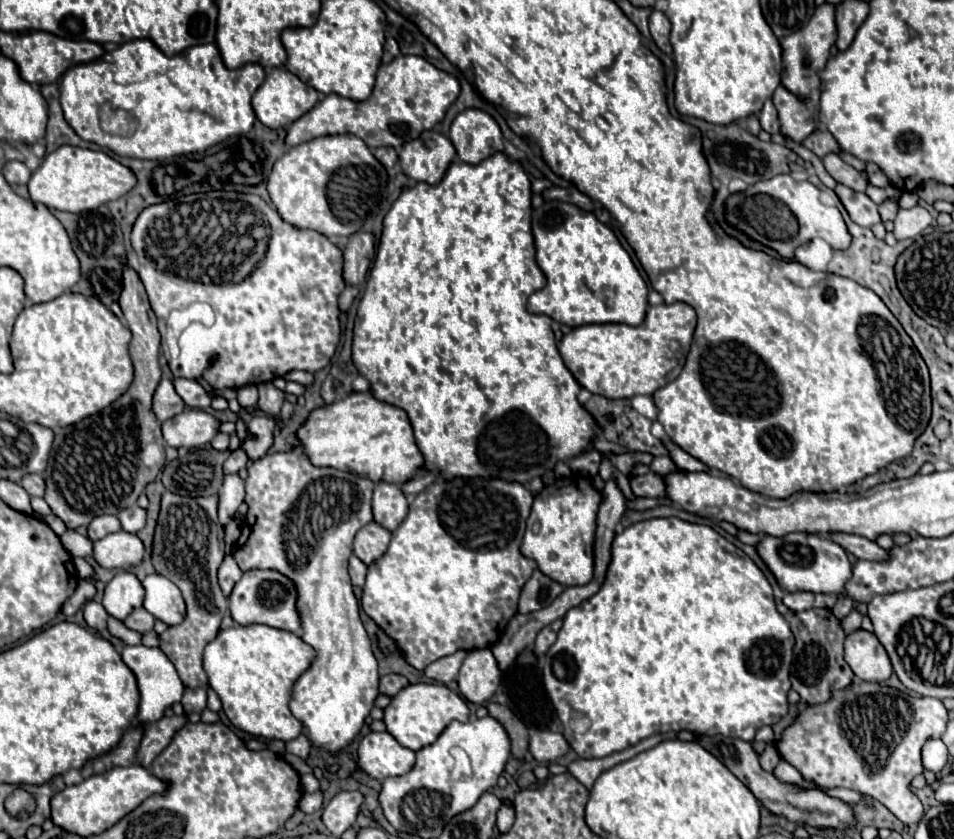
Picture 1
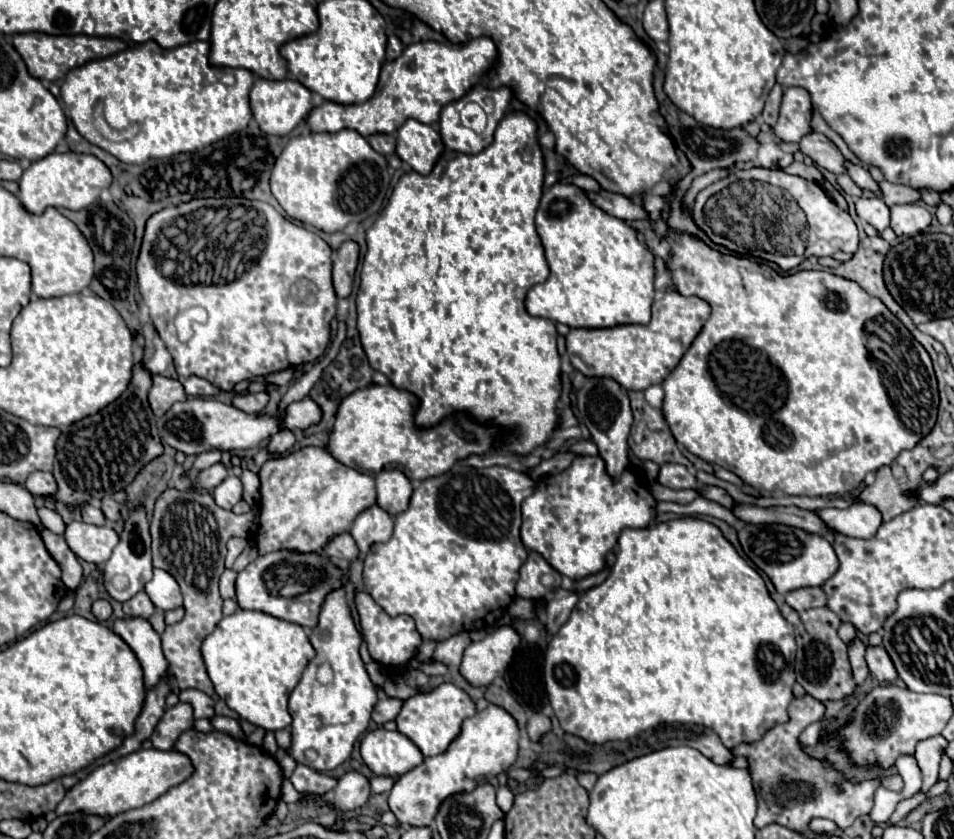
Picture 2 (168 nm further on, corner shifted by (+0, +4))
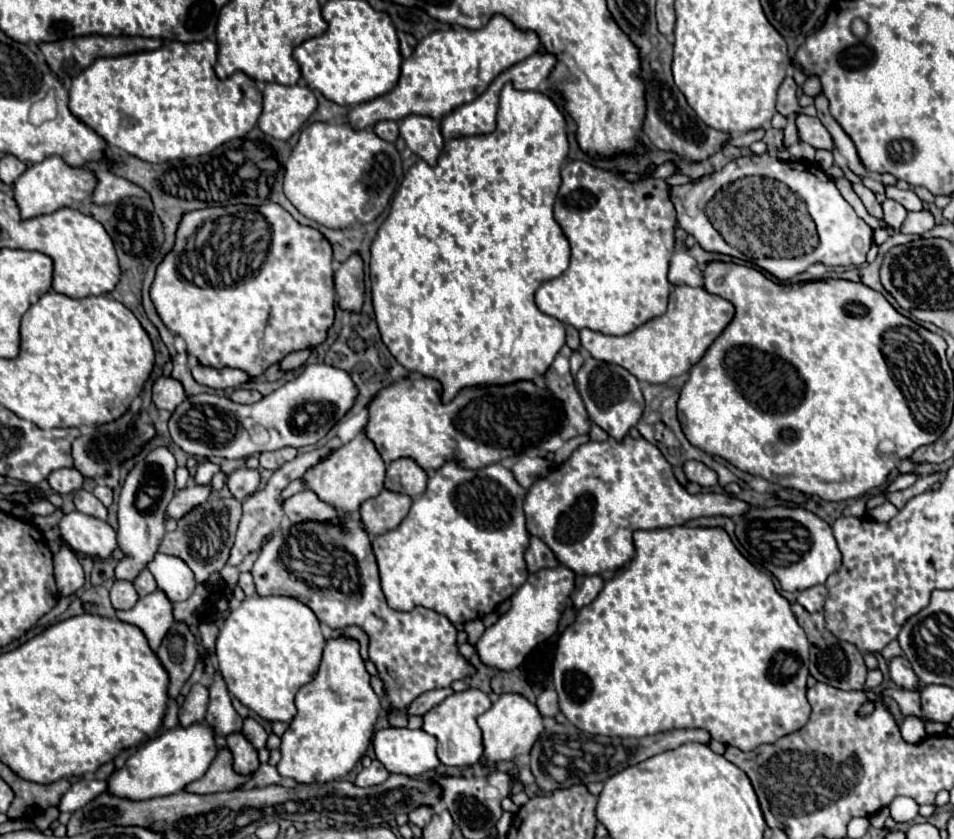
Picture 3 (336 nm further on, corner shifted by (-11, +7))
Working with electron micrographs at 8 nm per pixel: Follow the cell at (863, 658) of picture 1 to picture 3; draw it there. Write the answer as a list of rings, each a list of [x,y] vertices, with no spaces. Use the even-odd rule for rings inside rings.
[[[893,657],[889,661],[889,671],[891,671],[891,679],[899,687],[903,687],[903,689],[915,689],[917,687],[917,675],[913,673],[907,657]]]

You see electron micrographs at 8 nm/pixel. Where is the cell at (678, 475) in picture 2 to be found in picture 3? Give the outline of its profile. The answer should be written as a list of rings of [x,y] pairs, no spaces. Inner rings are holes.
[[[689,461],[689,463],[683,463],[683,473],[689,481],[693,483],[699,483],[701,487],[711,487],[711,485],[717,485],[717,473],[713,469],[709,469],[707,465],[699,463],[699,461]]]

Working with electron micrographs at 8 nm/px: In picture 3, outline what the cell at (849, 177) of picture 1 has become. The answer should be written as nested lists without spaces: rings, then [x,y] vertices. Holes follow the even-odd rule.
[[[799,115],[797,117],[797,129],[799,129],[799,139],[805,141],[805,143],[809,143],[811,147],[835,151],[833,139],[831,139],[829,131],[823,127],[823,123],[817,117]]]

